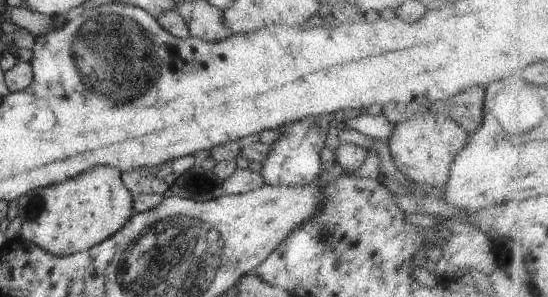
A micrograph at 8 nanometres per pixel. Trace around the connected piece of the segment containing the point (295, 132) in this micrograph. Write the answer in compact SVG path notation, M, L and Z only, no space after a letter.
M315 117L289 122L279 131L279 136L270 146L270 154L262 160L259 171L264 185L273 187L305 187L318 179L321 171L320 149L325 146L325 134L312 126Z

